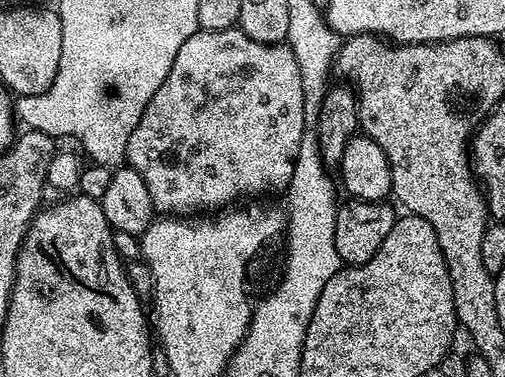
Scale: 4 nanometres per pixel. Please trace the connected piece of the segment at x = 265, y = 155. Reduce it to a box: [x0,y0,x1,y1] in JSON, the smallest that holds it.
[124,28,305,216]

